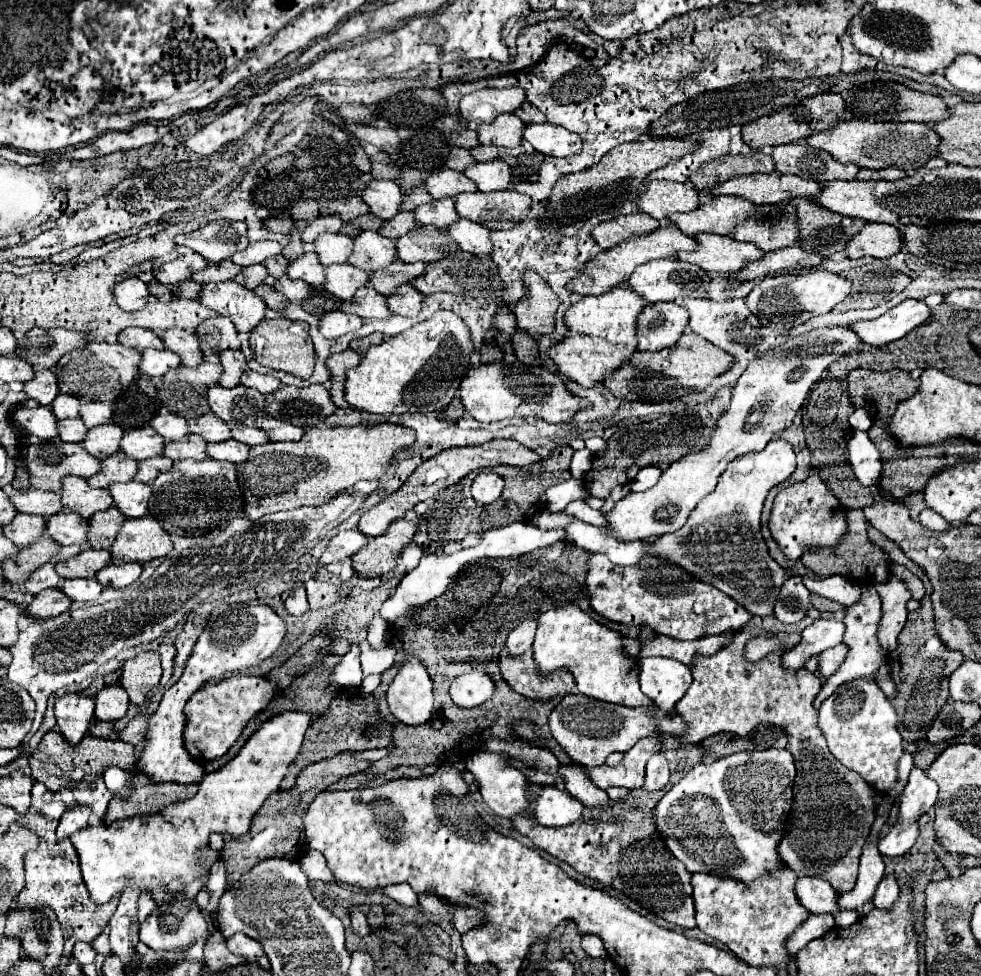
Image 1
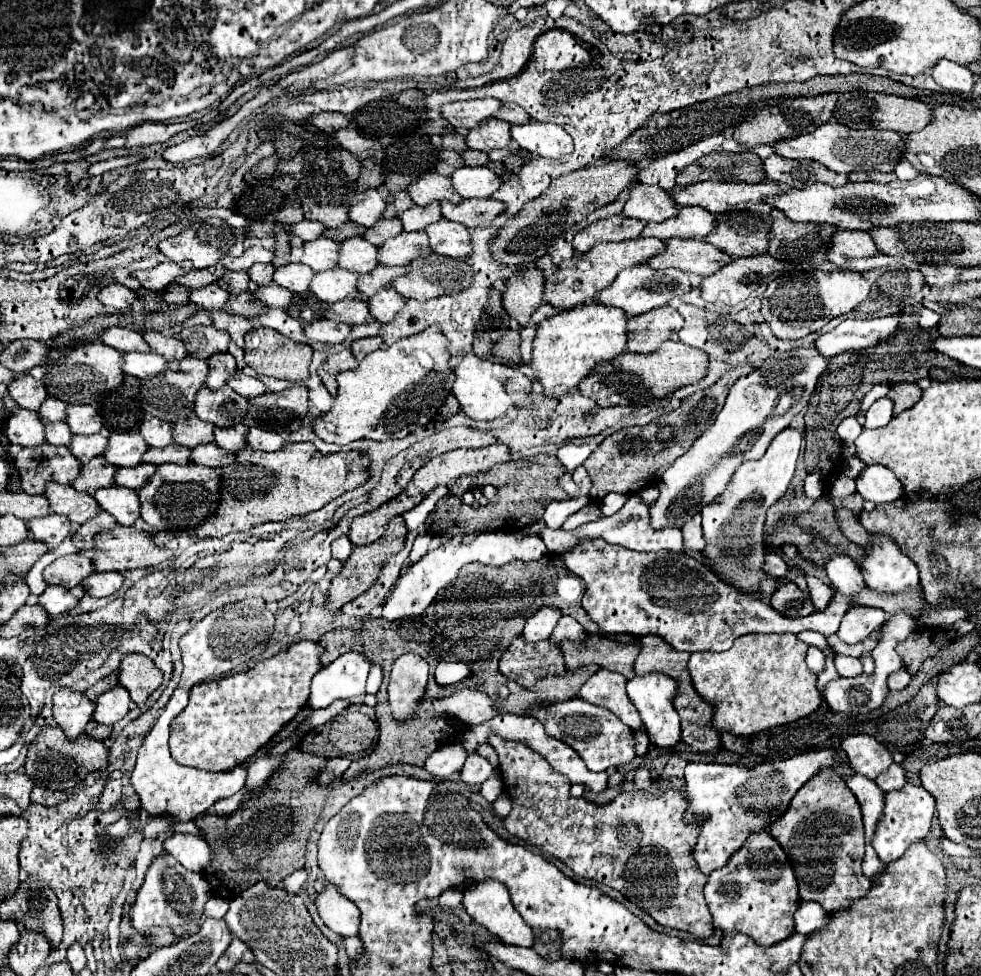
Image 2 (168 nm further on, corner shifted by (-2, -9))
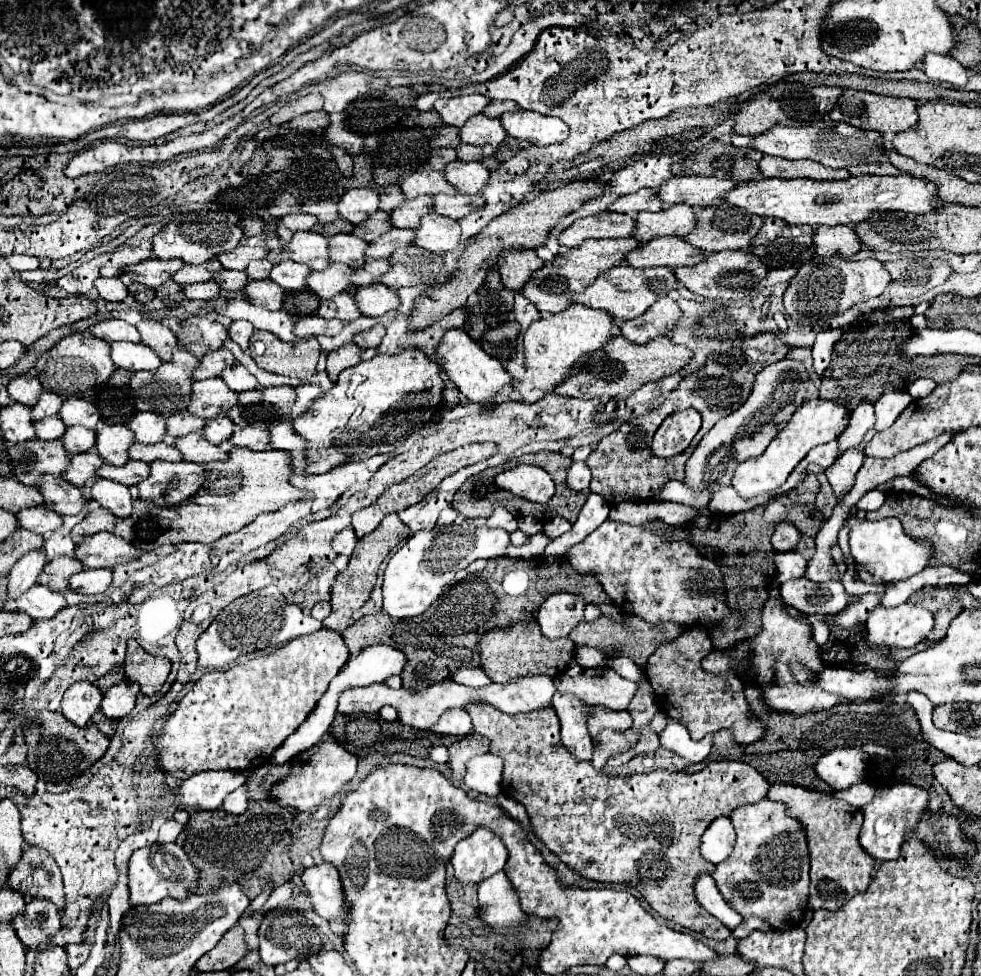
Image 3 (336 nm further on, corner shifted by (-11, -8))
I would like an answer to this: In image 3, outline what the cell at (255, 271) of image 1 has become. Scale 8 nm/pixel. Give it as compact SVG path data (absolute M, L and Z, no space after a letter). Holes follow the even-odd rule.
M221 270L213 280L219 282L219 286L223 290L229 290L229 292L241 292L249 282L247 274L245 272L237 272L237 270Z

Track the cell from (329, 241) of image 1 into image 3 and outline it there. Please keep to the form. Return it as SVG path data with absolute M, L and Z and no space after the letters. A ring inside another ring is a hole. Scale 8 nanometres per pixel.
M299 232L285 246L287 258L307 264L311 270L325 270L329 266L329 242L317 232Z

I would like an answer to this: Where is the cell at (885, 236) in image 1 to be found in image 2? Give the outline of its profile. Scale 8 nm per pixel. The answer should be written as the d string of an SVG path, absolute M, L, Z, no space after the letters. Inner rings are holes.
M836 231L834 239L830 239L830 255L826 255L826 259L842 267L844 257L846 261L852 261L860 257L872 257L876 253L878 249L868 231Z

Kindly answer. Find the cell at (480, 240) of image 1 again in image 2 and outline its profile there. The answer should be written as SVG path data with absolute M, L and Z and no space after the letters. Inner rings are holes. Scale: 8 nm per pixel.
M438 219L430 227L426 227L426 235L430 239L430 249L434 253L440 253L452 259L464 259L472 251L472 245L468 241L468 229L460 223Z

